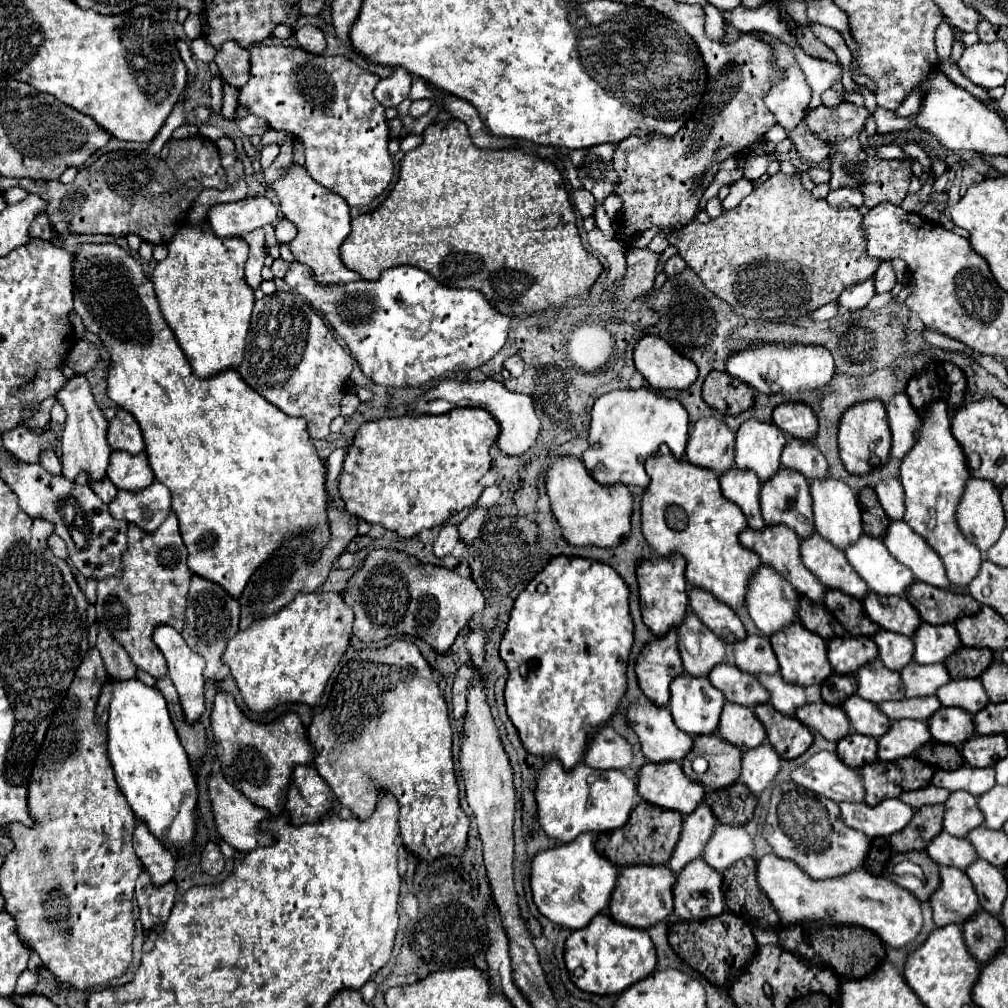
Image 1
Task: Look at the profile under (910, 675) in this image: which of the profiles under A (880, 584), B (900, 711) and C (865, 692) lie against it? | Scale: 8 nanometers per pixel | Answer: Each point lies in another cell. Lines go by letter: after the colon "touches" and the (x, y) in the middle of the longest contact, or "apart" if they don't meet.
A: apart
B: touches (920, 696)
C: touches (903, 684)

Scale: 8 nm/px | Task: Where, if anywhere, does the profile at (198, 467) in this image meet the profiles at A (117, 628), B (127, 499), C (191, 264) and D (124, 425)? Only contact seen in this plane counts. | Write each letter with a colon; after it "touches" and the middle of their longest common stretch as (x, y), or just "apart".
A: touches (182, 541)
B: touches (169, 492)
C: touches (177, 341)
D: touches (137, 424)

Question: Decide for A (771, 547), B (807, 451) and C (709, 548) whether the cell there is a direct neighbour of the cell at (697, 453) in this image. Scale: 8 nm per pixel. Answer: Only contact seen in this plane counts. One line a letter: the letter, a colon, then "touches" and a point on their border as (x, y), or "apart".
A: apart
B: apart
C: touches (701, 467)

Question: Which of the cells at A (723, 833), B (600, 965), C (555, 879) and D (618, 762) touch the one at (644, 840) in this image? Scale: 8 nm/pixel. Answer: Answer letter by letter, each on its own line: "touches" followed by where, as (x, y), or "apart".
A: apart
B: apart
C: touches (603, 855)
D: apart

